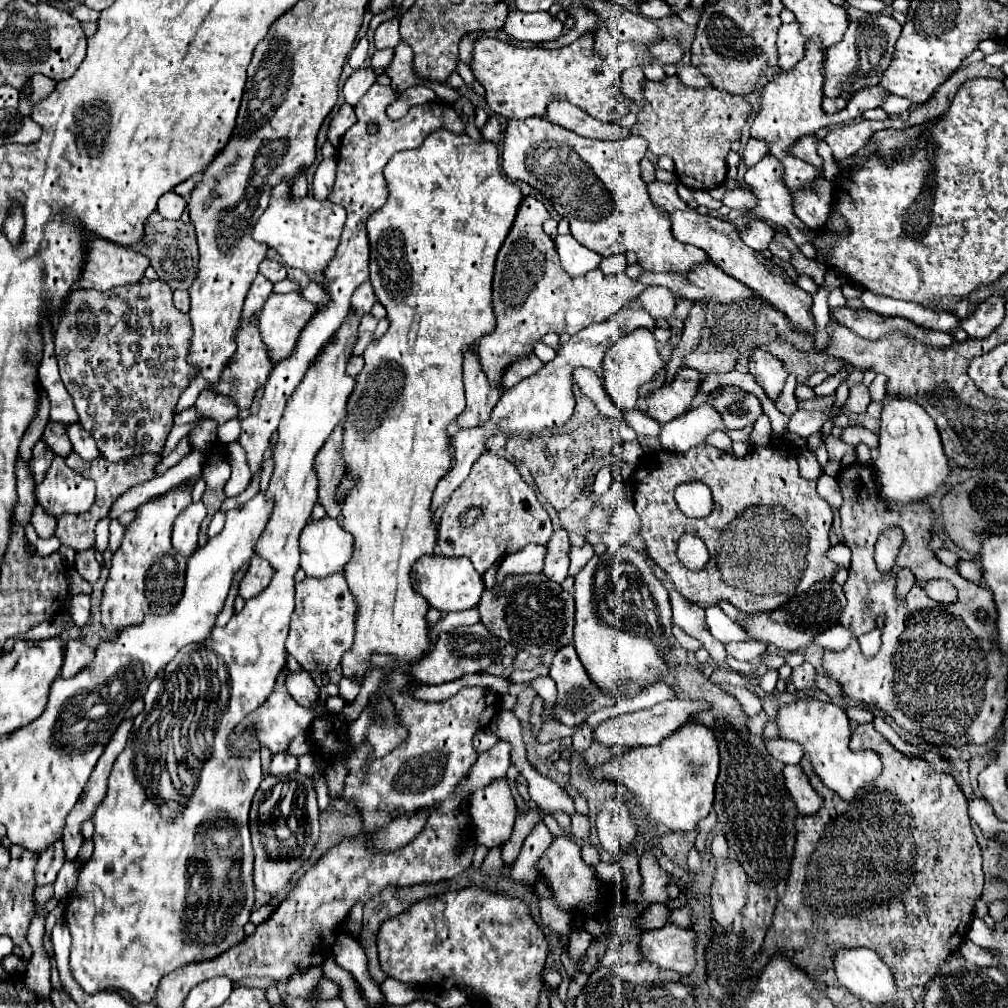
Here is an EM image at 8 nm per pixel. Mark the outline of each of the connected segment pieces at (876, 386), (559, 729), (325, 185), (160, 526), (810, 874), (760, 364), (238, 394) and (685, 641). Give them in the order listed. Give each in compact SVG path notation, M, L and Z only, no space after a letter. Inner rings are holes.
M877 375L873 379L873 383L869 385L869 391L871 391L873 401L883 401L883 397L885 397L885 375Z
M541 715L541 719L543 719L543 725L541 725L539 735L537 735L540 743L545 744L553 741L553 739L563 739L563 737L571 737L573 735L573 727L567 727L563 723L559 723L555 719L555 715L551 715L551 717Z
M323 159L313 177L313 197L327 199L335 183L335 159Z
M183 481L177 487L169 489L163 497L143 503L141 507L137 507L137 519L127 527L125 539L121 543L121 547L115 551L113 561L111 561L111 569L109 569L109 577L103 589L103 599L101 599L101 623L107 631L111 633L119 633L125 627L131 625L139 625L143 621L143 617L147 613L155 613L155 615L165 615L169 611L173 611L173 607L179 603L181 595L183 595L183 587L185 587L185 565L187 559L179 557L177 551L171 545L171 527L173 521L177 519L177 515L191 505L191 489L193 483L191 481Z
M873 723L857 725L853 729L849 748L877 751L883 759L883 773L853 801L845 801L819 781L809 759L801 759L803 771L809 775L811 785L825 803L815 815L797 817L797 845L787 891L775 909L773 925L765 935L763 947L755 955L751 977L757 977L771 957L783 955L815 983L825 987L837 985L833 951L843 947L871 947L889 963L899 989L927 985L949 955L961 947L969 921L973 919L973 903L981 897L983 889L981 849L967 815L967 797L951 775L933 771L923 759L899 753L875 731ZM897 941L903 941L905 945L903 955L897 955L895 951Z
M757 349L749 363L749 373L765 389L767 397L775 403L775 399L781 395L785 379L787 379L787 371L783 369L781 361L775 359L771 353Z
M257 275L257 279L253 281L253 285L251 285L251 289L249 289L249 293L247 293L247 297L245 297L243 315L241 315L241 321L239 321L239 329L237 329L237 333L235 333L237 351L235 351L235 355L231 357L229 365L223 369L221 381L217 381L215 385L211 385L209 381L203 381L203 377L195 377L195 379L189 383L189 387L185 389L185 393L181 395L181 401L177 403L177 413L181 413L181 411L187 409L187 407L193 407L197 395L199 395L203 389L213 389L213 391L219 393L219 395L227 395L227 397L231 397L231 399L235 401L235 405L237 405L239 409L249 409L249 405L251 405L253 399L255 399L257 389L261 389L261 387L265 385L265 381L267 381L271 369L275 367L275 363L273 363L273 359L271 359L271 355L269 355L269 349L267 349L267 347L263 345L263 341L261 341L261 333L259 333L259 325L257 325L257 315L259 315L261 307L265 305L267 297L271 295L271 291L273 291L273 283L271 283L271 281L265 281L265 277Z
M677 625L672 626L672 633L677 637L677 642L688 651L695 652L702 647L701 643L695 638L687 635L682 629L677 627Z

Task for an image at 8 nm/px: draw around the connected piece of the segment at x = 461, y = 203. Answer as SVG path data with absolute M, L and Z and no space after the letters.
M439 129L435 133L431 133L423 145L419 145L417 149L411 151L399 151L391 157L391 161L385 165L385 179L389 183L389 201L375 211L369 221L367 221L367 233L369 233L369 243L371 243L371 285L375 289L375 295L379 299L379 303L387 309L387 319L389 319L389 329L383 337L379 337L377 341L373 339L367 349L363 351L363 359L365 359L365 367L363 371L357 375L357 383L355 389L351 391L349 399L347 399L347 417L343 421L343 445L341 445L341 453L343 453L343 463L345 463L345 475L355 479L355 485L347 491L345 499L343 499L343 513L341 513L341 525L345 531L349 531L355 537L355 553L353 553L353 561L349 561L349 565L345 567L345 577L349 583L349 591L353 593L353 599L357 603L357 617L355 617L355 641L353 647L349 649L349 653L345 653L345 657L341 659L341 669L343 669L343 677L353 679L353 681L363 681L367 671L375 669L375 665L371 663L371 655L373 653L383 653L383 655L391 655L393 661L387 663L387 675L381 679L379 689L369 697L373 703L373 717L371 723L365 731L365 743L371 745L371 753L369 757L385 757L391 749L397 749L397 745L401 745L403 741L407 741L409 733L407 729L399 723L397 713L395 713L395 705L391 701L391 695L397 693L411 693L409 687L415 683L415 679L411 677L411 673L405 669L409 665L413 665L415 661L419 661L423 655L427 655L433 647L431 639L429 639L429 621L427 621L427 611L429 611L429 603L427 599L413 589L413 579L411 579L411 567L413 563L423 557L423 555L433 555L435 543L437 543L437 525L435 525L435 515L431 511L431 499L433 499L433 491L437 487L437 483L449 473L449 469L453 467L453 457L449 453L451 447L451 437L447 435L447 425L451 421L455 421L463 409L465 409L465 395L463 395L463 355L465 351L469 351L483 335L493 333L495 329L495 317L493 317L493 299L491 299L491 281L493 281L493 269L495 269L495 259L497 253L515 221L519 203L523 201L523 195L519 191L519 187L515 183L511 183L507 177L503 177L503 173L499 171L499 151L495 143L489 141L473 141L467 135L455 135L449 133L445 129Z

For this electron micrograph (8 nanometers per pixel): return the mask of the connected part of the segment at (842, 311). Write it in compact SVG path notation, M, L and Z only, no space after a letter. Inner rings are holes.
M849 307L834 308L831 311L837 321L845 327L849 327L851 331L855 331L859 337L865 337L865 339L879 339L883 337L885 333L889 333L889 329L903 329L907 333L913 333L911 329L911 323L897 323L899 319L895 317L883 317L883 315L877 315L873 311L867 311L867 309L849 309Z

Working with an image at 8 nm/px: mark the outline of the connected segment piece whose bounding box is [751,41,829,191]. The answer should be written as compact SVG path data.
M809 41L805 45L805 57L795 65L791 71L781 71L761 93L761 111L757 113L753 125L751 125L751 137L761 139L769 145L769 155L781 161L783 165L783 183L789 187L789 191L805 189L807 185L813 185L815 177L819 175L813 165L807 165L805 161L793 157L789 153L791 145L803 137L803 135L815 135L817 129L829 125L829 115L823 113L821 101L821 61L825 61L825 53L821 53L821 45L817 41Z

